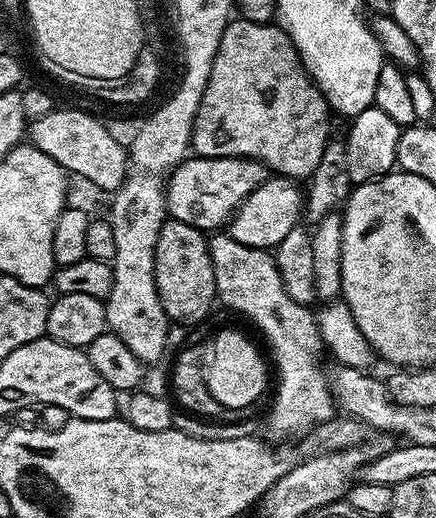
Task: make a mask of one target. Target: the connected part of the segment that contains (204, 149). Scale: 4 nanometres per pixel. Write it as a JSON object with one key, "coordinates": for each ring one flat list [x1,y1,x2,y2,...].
{"coordinates":[[235,19,221,35,221,47,193,123,191,148,201,157,252,157,276,174,306,179,317,163,321,163,321,151,325,151,329,140,331,117,333,113,323,92,307,73,287,32,275,23,262,25]]}

